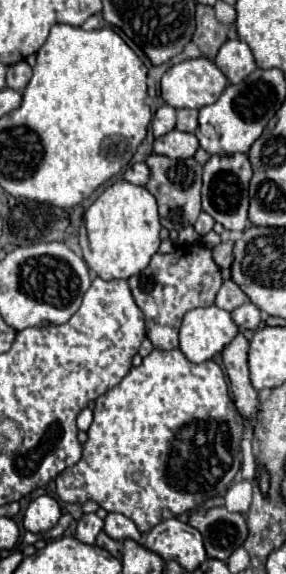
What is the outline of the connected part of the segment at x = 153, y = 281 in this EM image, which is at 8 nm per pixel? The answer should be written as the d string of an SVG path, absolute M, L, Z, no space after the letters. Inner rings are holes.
M178 246L172 254L154 254L150 264L128 278L132 296L138 308L146 316L146 334L154 348L174 350L178 348L178 330L188 310L200 306L212 306L214 296L222 286L218 264L212 260L212 250L200 246Z

